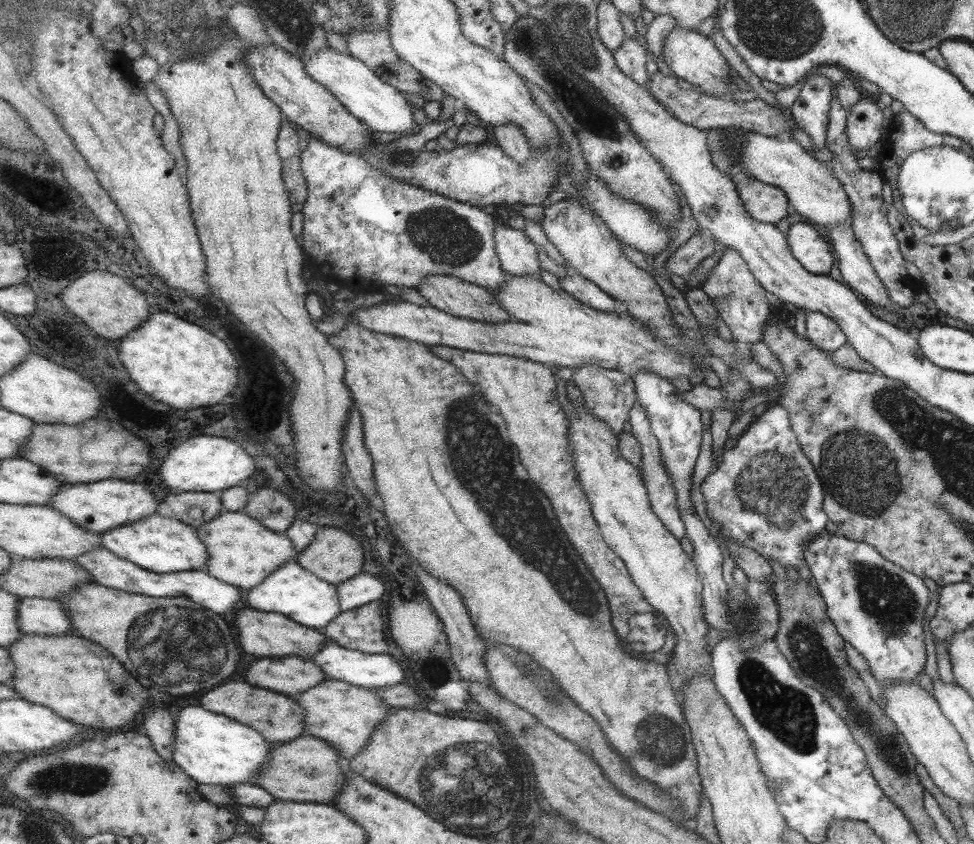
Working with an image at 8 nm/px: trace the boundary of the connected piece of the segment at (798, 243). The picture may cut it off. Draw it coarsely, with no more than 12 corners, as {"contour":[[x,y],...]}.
{"contour":[[791,224],[792,255],[806,270],[829,275],[829,244],[811,226]]}

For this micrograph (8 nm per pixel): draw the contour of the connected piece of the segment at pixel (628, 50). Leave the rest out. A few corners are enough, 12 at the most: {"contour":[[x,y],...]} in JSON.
{"contour":[[625,37],[612,56],[625,76],[648,90],[649,54]]}

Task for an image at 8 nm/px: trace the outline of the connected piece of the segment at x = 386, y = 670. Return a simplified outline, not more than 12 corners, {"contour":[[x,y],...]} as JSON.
{"contour":[[331,639],[311,656],[331,679],[368,689],[401,684],[389,654],[348,649]]}

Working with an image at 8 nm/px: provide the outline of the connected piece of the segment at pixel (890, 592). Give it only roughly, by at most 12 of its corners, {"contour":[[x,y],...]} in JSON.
{"contour":[[820,532],[805,565],[881,683],[925,664],[921,577]]}

